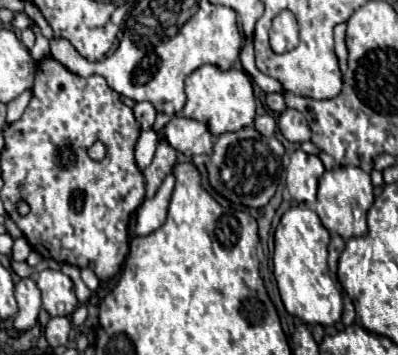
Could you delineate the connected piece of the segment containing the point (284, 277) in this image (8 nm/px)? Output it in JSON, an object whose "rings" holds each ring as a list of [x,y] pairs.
{"rings":[[[291,207],[283,213],[275,229],[273,249],[273,275],[285,303],[285,309],[305,321],[307,325],[335,325],[343,313],[341,291],[329,275],[327,267],[329,231],[321,225],[321,219],[313,209]]]}

